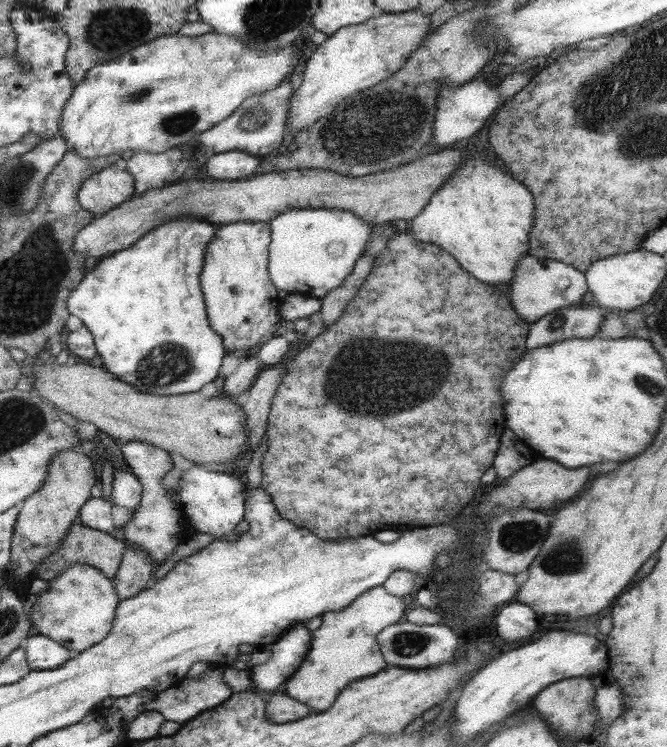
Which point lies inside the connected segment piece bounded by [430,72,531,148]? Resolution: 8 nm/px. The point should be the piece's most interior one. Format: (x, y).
(460, 110)

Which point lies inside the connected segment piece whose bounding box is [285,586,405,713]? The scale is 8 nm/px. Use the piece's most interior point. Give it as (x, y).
(343, 648)

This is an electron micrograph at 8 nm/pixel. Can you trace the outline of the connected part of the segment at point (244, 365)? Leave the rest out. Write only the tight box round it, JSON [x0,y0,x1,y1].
[223,356,260,402]

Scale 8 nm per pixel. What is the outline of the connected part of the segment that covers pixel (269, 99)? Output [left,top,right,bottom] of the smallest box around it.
[197,74,296,159]

